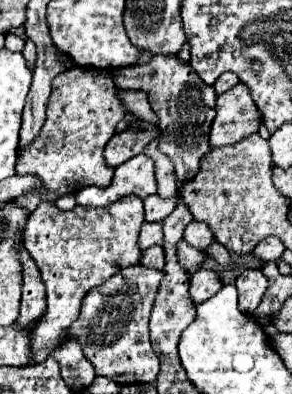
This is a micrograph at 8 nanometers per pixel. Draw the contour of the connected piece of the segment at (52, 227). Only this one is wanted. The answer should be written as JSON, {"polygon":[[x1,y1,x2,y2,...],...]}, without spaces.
{"polygon":[[136,196,116,200,106,208,76,206,70,212,62,212,54,204,40,204,34,214,30,214,22,240,36,260,48,292,48,310,32,332,32,364,46,360,58,346,64,332,78,318,82,298,90,288,106,282,118,270,140,262,138,232,142,224,144,206]]}

